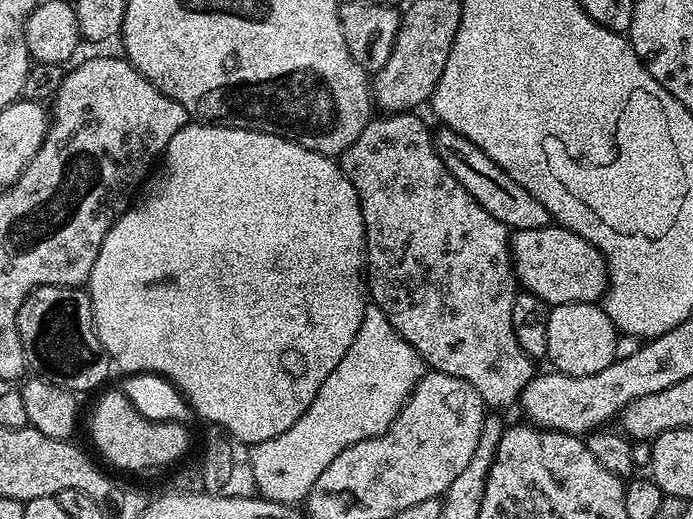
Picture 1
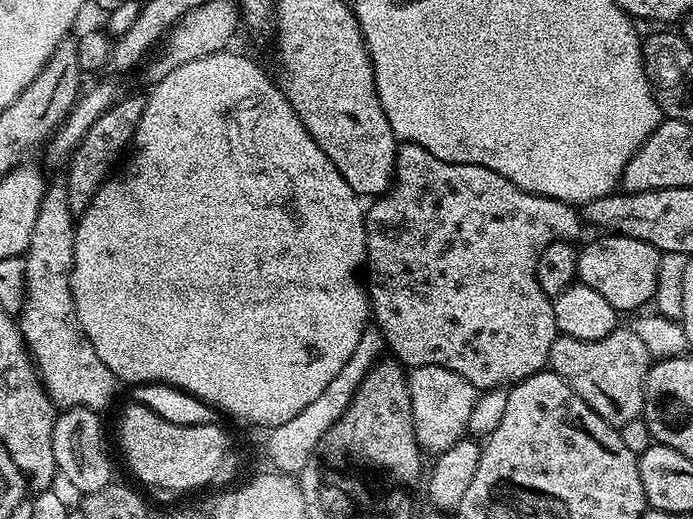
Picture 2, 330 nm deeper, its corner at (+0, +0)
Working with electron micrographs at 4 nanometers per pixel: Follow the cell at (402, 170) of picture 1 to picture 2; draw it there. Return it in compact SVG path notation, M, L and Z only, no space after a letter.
M401 143L396 149L396 167L392 169L391 186L383 196L375 197L367 205L364 214L366 246L368 247L366 295L370 301L371 319L375 327L380 329L380 335L384 337L387 351L401 365L409 369L422 366L442 366L446 370L454 370L454 374L466 378L466 382L470 382L478 390L511 386L520 380L530 378L536 372L545 371L550 346L555 342L558 333L552 311L532 312L532 296L538 298L544 296L542 286L538 286L536 281L538 257L542 254L542 250L546 250L546 246L550 246L555 240L579 241L580 224L582 225L581 213L573 205L567 204L565 200L546 198L522 190L514 186L514 182L502 178L502 174L494 174L494 170L486 166L446 162L442 158L434 158L434 154L430 154L430 150L422 146Z

